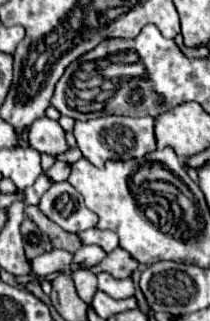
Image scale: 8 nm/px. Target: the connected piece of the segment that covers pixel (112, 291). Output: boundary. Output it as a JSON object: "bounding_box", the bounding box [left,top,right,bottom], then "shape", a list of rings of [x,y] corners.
{"bounding_box":[98,273,135,299],"shape":[[[98,273],[98,289],[104,291],[112,299],[128,299],[134,297],[135,286],[132,279],[114,279],[110,273]]]}

